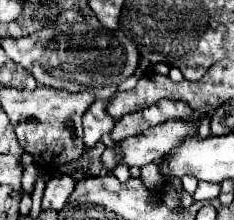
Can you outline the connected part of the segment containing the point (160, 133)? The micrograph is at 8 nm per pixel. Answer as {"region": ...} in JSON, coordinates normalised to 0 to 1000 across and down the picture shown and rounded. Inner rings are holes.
{"region":[[[714,550],[705,568],[671,568],[628,586],[603,614],[517,632],[432,695],[432,750],[457,768],[457,786],[483,786],[500,759],[500,705],[517,705],[526,741],[551,759],[603,759],[628,741],[671,732],[705,695],[722,695],[739,668],[774,659],[774,641],[799,614],[833,614],[850,586],[850,559],[782,559],[782,550]]]}

